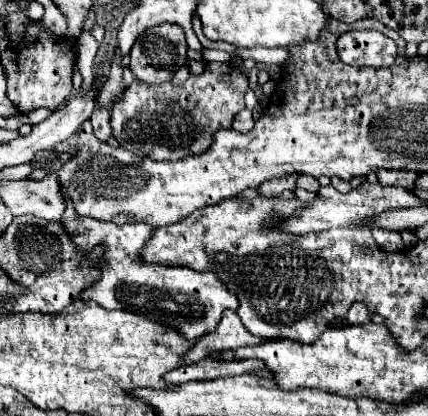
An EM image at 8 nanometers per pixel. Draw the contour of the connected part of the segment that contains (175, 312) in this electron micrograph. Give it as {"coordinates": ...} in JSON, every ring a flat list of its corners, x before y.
{"coordinates":[[72,207,64,213,62,225,68,227,68,235,82,251,90,251,96,245,106,247,108,267,104,267,104,275,80,295,82,299,92,299,102,305,106,311,132,311,136,315,144,315,152,321,168,323,182,331,188,339,202,337,216,329,222,313,226,309,236,311,236,297,212,275,212,271,192,271,186,267,168,267,146,263,140,259,140,253,146,241,152,237,156,227,146,223,124,223,116,225,112,221,98,221,86,215,78,215]]}

